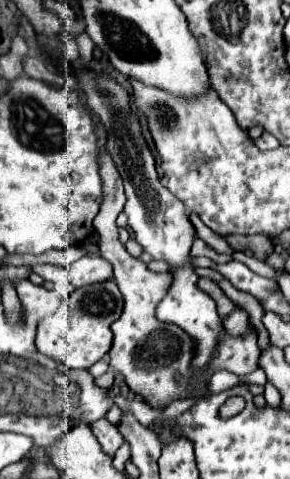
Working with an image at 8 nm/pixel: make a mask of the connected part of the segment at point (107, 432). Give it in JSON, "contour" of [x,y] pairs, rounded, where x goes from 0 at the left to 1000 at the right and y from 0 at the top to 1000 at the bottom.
{"contour":[[[341,875],[328,883],[314,883],[314,900],[334,912],[334,921],[348,925],[355,942],[390,954],[397,942],[424,929],[424,912],[410,912],[410,900],[397,896],[390,883],[376,883],[369,875]]]}

